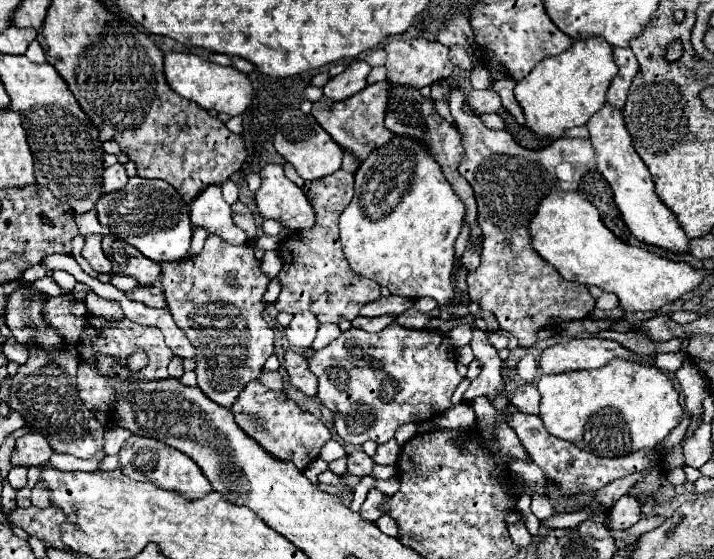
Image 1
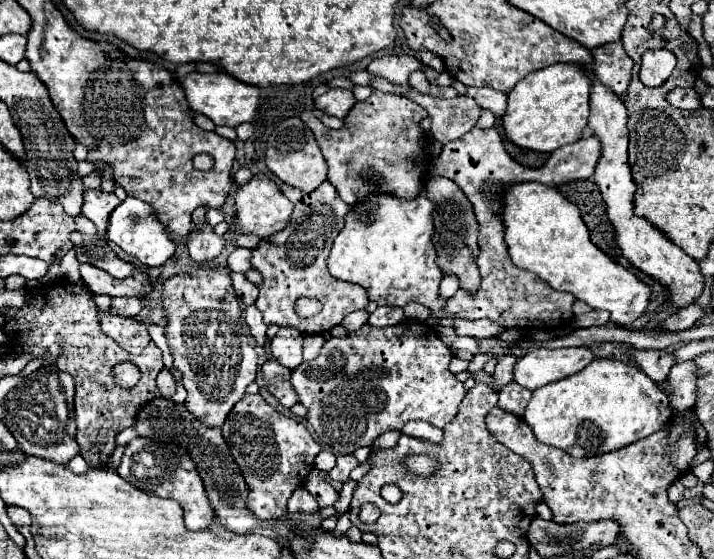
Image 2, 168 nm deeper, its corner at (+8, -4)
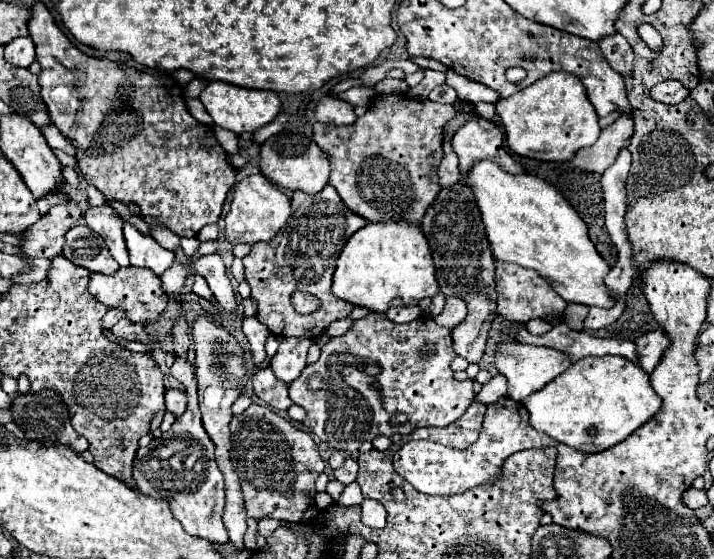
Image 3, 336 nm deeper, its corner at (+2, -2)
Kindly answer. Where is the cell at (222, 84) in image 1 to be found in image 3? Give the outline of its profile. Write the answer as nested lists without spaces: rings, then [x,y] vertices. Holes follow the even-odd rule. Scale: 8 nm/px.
[[[210,81],[200,93],[200,101],[204,103],[206,111],[212,115],[216,125],[230,129],[238,135],[244,131],[252,133],[254,129],[270,123],[280,113],[280,99],[274,91],[256,91],[256,89],[236,87],[222,81]]]

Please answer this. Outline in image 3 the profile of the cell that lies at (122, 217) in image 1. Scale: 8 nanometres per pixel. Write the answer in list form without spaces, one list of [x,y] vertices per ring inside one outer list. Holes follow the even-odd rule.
[[[130,221],[124,223],[124,239],[130,253],[130,265],[152,269],[158,277],[174,265],[174,251],[160,247],[154,237],[140,233]]]

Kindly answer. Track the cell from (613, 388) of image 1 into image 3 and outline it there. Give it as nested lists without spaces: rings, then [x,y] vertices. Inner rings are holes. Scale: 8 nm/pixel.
[[[618,355],[584,357],[522,403],[530,413],[534,429],[582,453],[600,453],[622,443],[662,407],[662,399],[652,389],[648,373],[638,363]]]

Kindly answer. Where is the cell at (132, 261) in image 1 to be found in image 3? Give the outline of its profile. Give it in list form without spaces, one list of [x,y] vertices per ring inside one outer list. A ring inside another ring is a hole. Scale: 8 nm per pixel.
[[[76,225],[66,233],[66,245],[62,255],[72,263],[96,273],[112,275],[120,269],[114,257],[110,257],[106,241],[102,241],[102,237],[98,237],[98,233],[94,233],[86,225]]]

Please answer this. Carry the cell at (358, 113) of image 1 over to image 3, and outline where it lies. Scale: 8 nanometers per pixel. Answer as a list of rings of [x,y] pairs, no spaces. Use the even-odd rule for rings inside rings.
[[[382,95],[376,99],[376,109],[368,109],[366,115],[356,119],[354,125],[330,125],[314,123],[314,141],[326,153],[332,165],[330,185],[336,187],[338,195],[346,207],[366,221],[386,221],[386,219],[408,219],[420,223],[426,209],[440,191],[438,185],[438,165],[442,161],[442,129],[454,117],[452,105],[434,103],[430,99],[418,101],[406,95]]]

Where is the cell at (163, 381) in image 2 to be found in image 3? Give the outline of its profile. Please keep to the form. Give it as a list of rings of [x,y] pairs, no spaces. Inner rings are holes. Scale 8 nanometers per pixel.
[[[168,387],[164,395],[166,395],[166,409],[172,411],[176,417],[182,415],[186,409],[186,393],[178,387]]]

